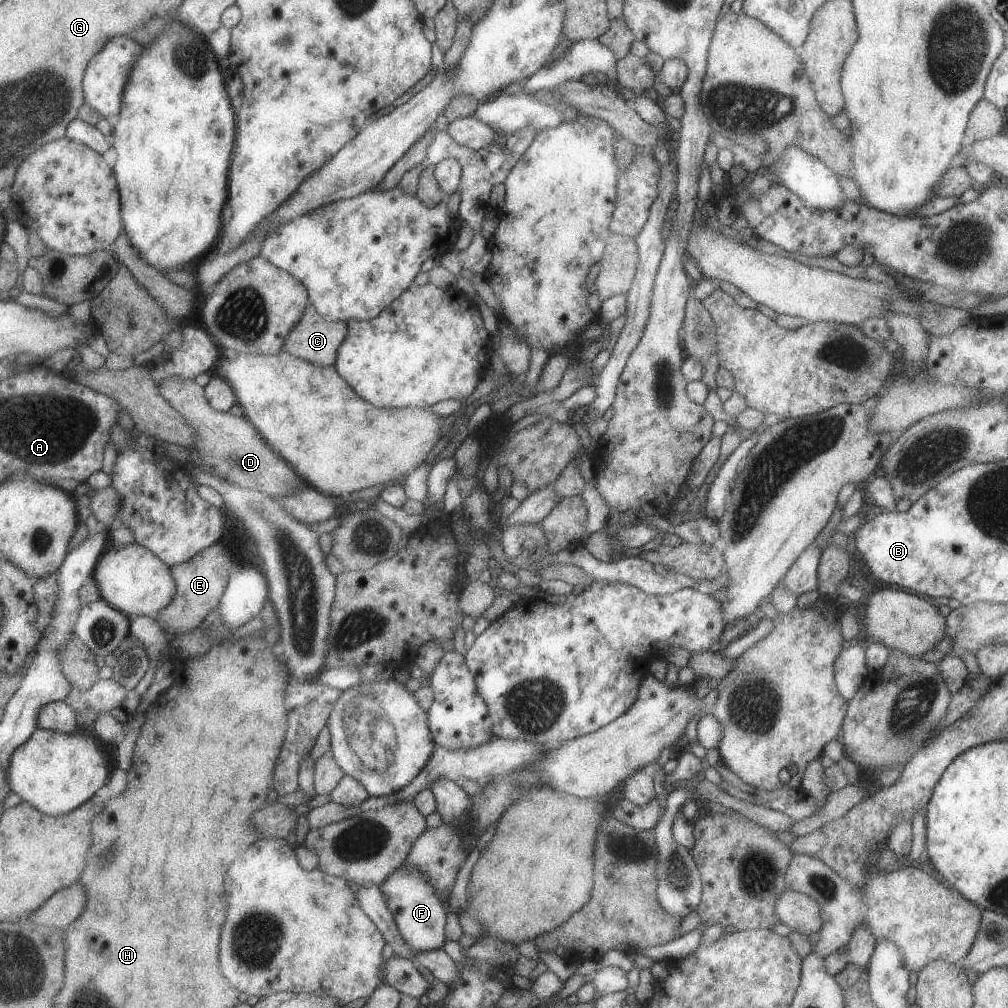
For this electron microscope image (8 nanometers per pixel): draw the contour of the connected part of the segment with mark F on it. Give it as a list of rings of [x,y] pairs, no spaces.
[[[401,865],[382,884],[387,906],[393,911],[399,930],[414,951],[435,950],[441,948],[447,940],[445,926],[447,926],[448,907],[442,901],[438,888],[431,882],[430,876],[418,866]]]

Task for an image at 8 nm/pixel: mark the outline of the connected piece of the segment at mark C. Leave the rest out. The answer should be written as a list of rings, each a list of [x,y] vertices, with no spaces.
[[[310,303],[298,325],[289,333],[283,350],[317,366],[334,367],[347,332],[347,322],[328,321]]]

